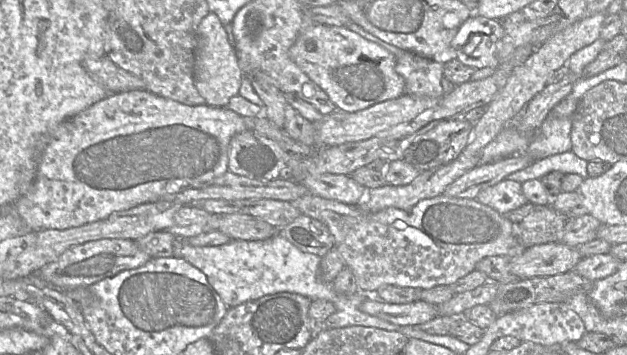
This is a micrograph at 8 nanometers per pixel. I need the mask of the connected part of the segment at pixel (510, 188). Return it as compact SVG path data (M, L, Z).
M504 179L480 191L475 199L504 215L528 203L521 186L519 182Z

